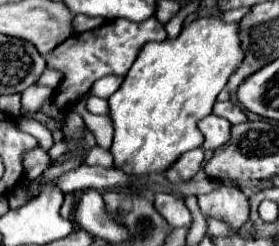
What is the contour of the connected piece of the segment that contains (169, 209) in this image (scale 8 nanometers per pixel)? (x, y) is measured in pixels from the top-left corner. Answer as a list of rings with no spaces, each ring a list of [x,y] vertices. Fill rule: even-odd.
[[[157,192],[153,194],[153,204],[155,210],[167,220],[167,224],[171,228],[181,228],[181,226],[189,226],[193,222],[191,212],[185,208],[183,200],[169,194],[169,192]]]

